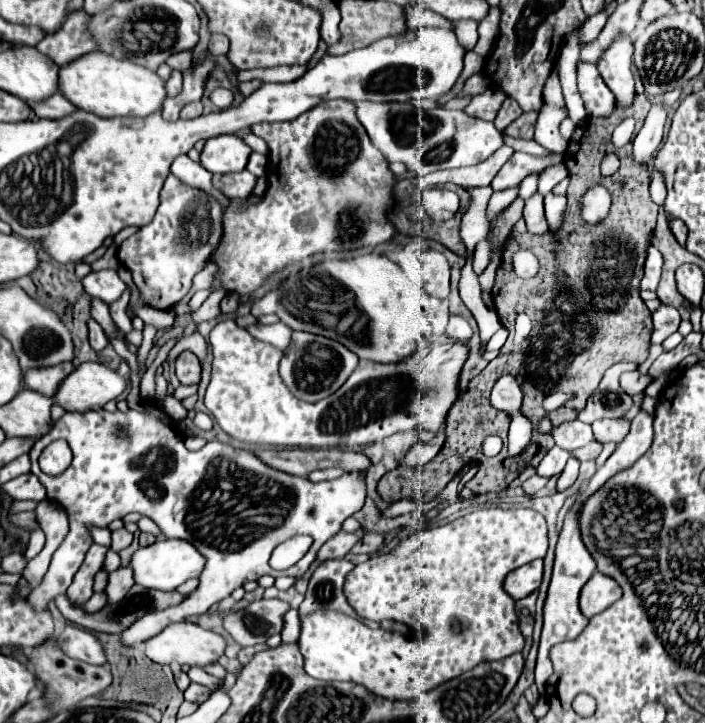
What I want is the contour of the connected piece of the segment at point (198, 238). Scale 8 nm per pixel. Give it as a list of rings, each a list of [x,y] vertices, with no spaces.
[[[172,174],[166,178],[154,220],[126,238],[116,254],[132,272],[132,280],[144,306],[170,310],[190,292],[192,278],[206,266],[222,238],[222,210],[224,206],[204,190],[186,186]]]

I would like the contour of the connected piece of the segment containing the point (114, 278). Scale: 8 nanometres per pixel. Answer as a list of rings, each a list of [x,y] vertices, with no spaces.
[[[100,270],[100,272],[90,272],[88,276],[82,278],[84,290],[94,296],[104,300],[106,304],[112,304],[122,296],[126,290],[126,284],[118,278],[116,270]]]

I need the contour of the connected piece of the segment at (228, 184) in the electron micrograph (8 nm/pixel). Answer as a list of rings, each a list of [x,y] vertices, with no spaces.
[[[242,170],[236,174],[214,174],[212,182],[222,190],[222,194],[226,194],[226,198],[248,198],[256,184],[256,176],[248,170]]]

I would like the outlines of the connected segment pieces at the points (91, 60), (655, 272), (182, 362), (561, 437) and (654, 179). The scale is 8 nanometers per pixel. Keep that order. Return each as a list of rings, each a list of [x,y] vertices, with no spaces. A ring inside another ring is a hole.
[[[104,52],[84,54],[82,58],[76,58],[76,62],[72,62],[70,66],[60,66],[58,78],[60,78],[58,90],[66,98],[70,98],[74,106],[102,118],[148,116],[156,112],[166,98],[164,82],[158,78],[156,72],[138,66],[130,60],[118,60]]]
[[[656,246],[648,248],[648,258],[646,258],[646,268],[644,268],[644,278],[642,278],[642,290],[656,290],[660,276],[662,276],[662,254]]]
[[[182,352],[176,360],[176,376],[182,384],[200,384],[200,362],[192,352]]]
[[[570,420],[570,422],[562,422],[558,428],[554,428],[552,436],[560,448],[572,452],[572,450],[586,446],[592,440],[592,428],[580,420]]]
[[[652,172],[651,174],[650,196],[652,196],[652,200],[654,200],[658,206],[664,204],[664,198],[667,196],[667,188],[660,172]]]

